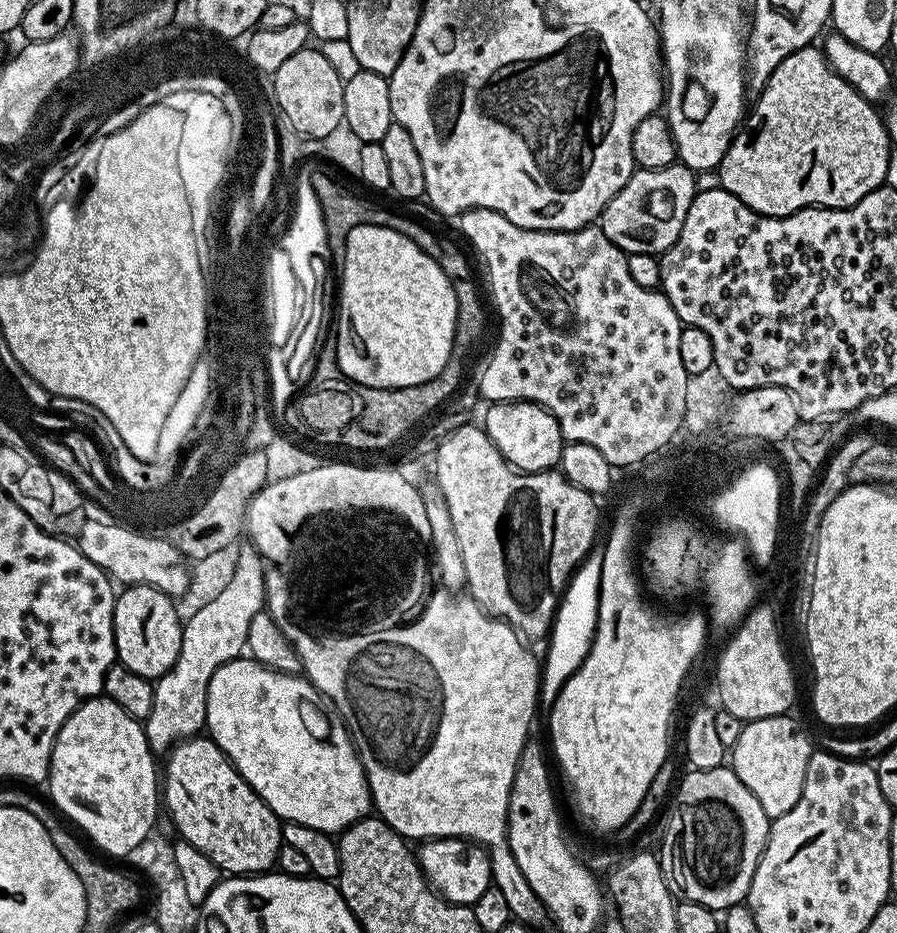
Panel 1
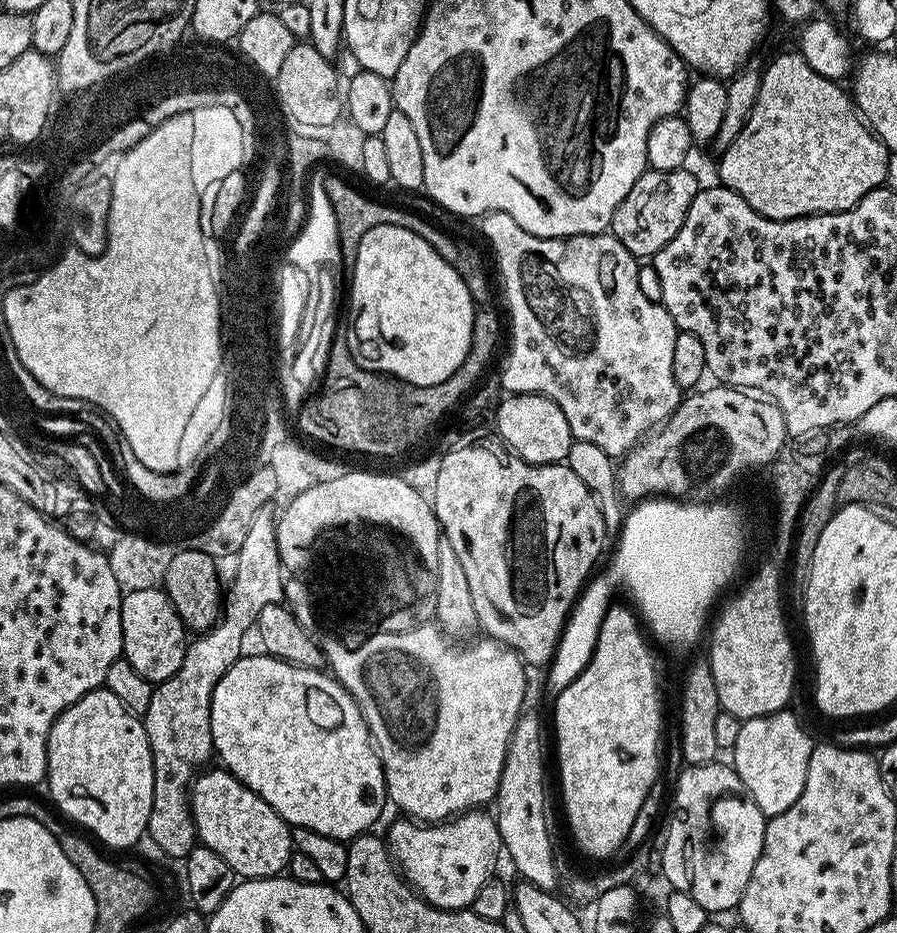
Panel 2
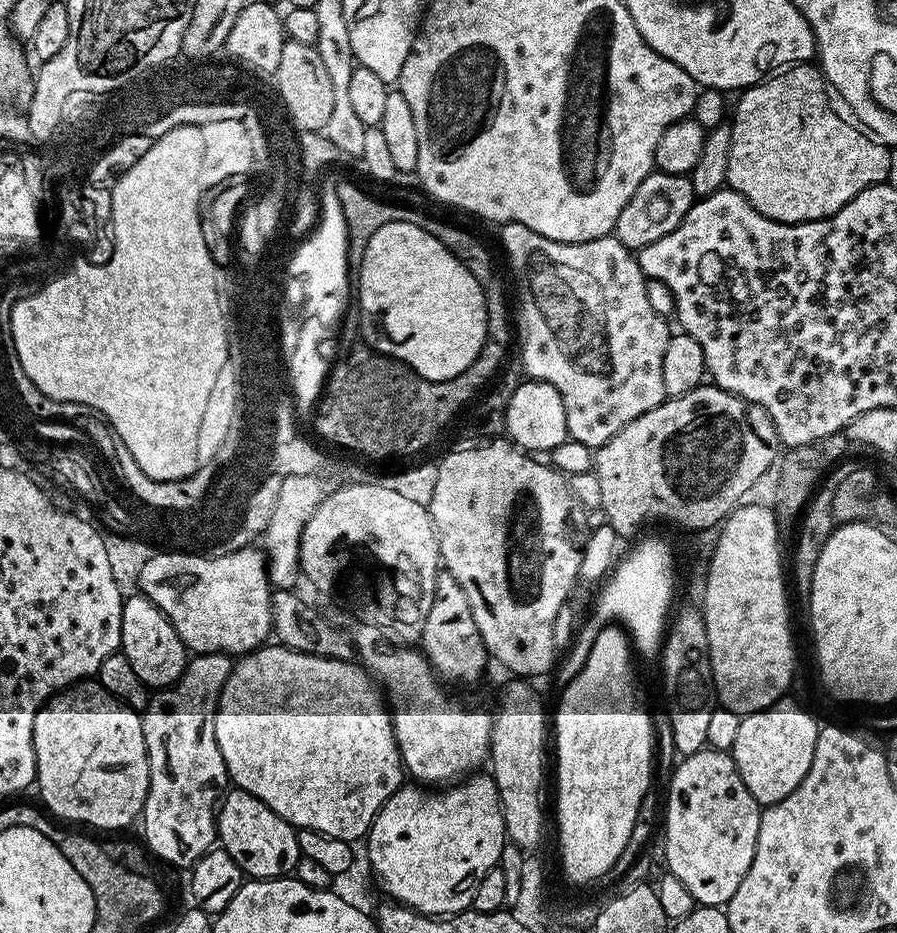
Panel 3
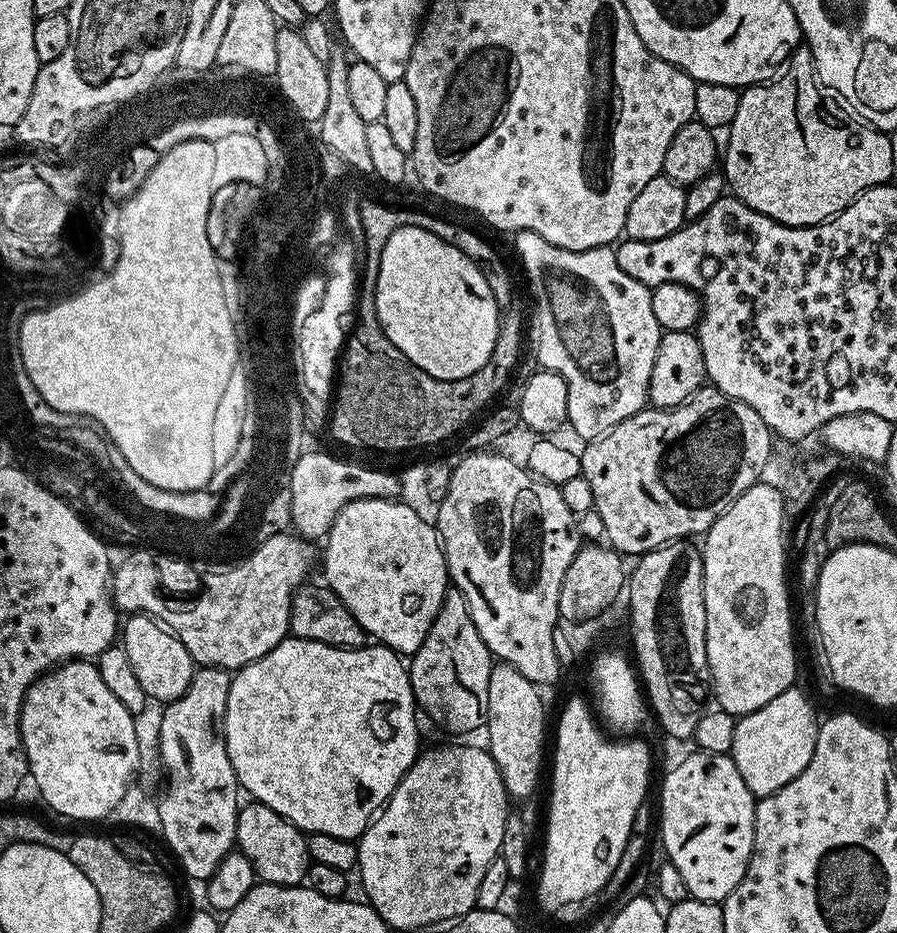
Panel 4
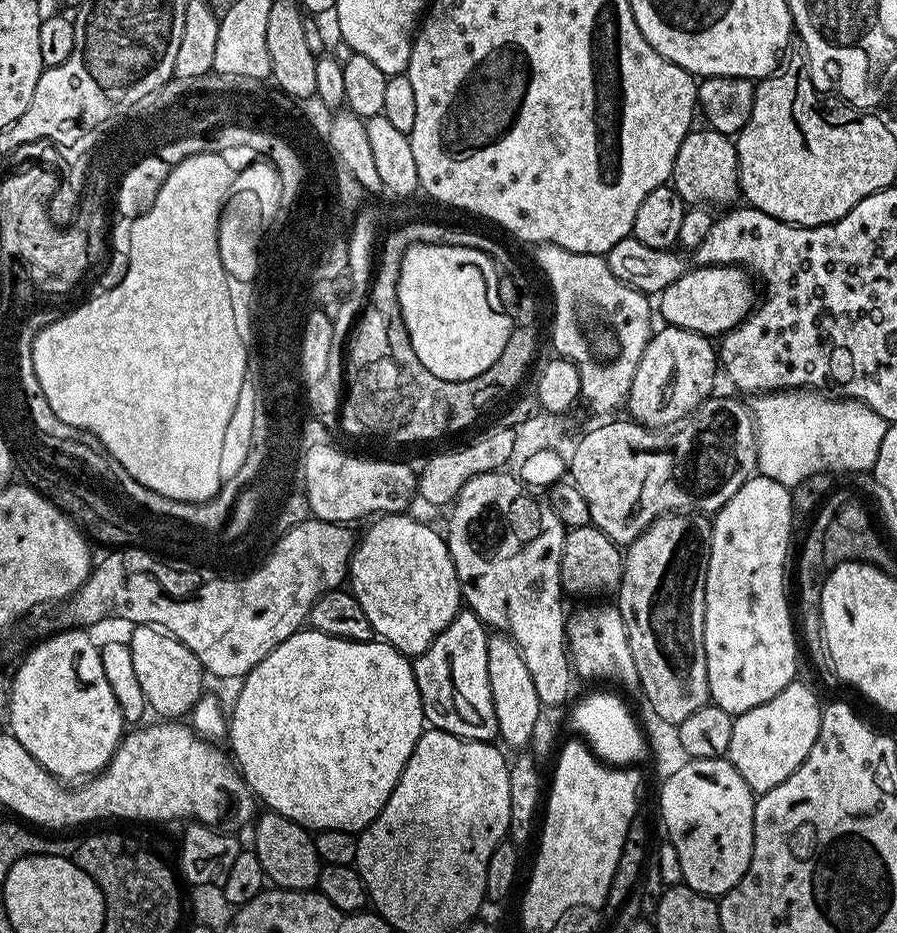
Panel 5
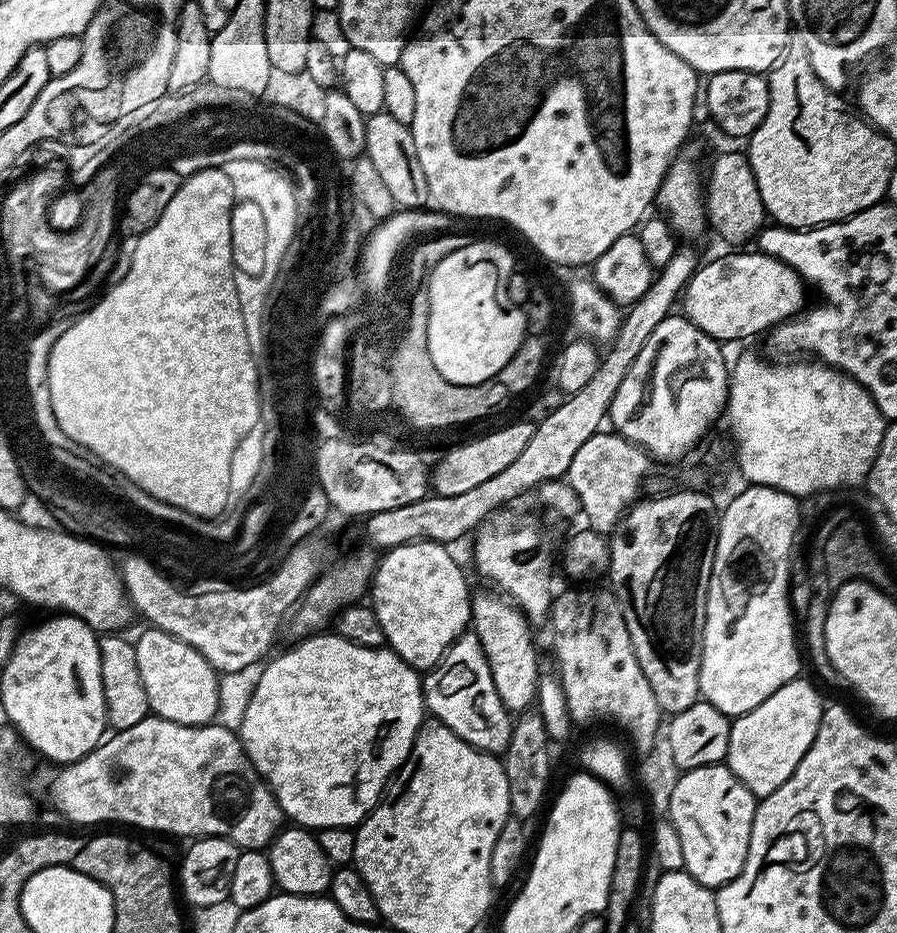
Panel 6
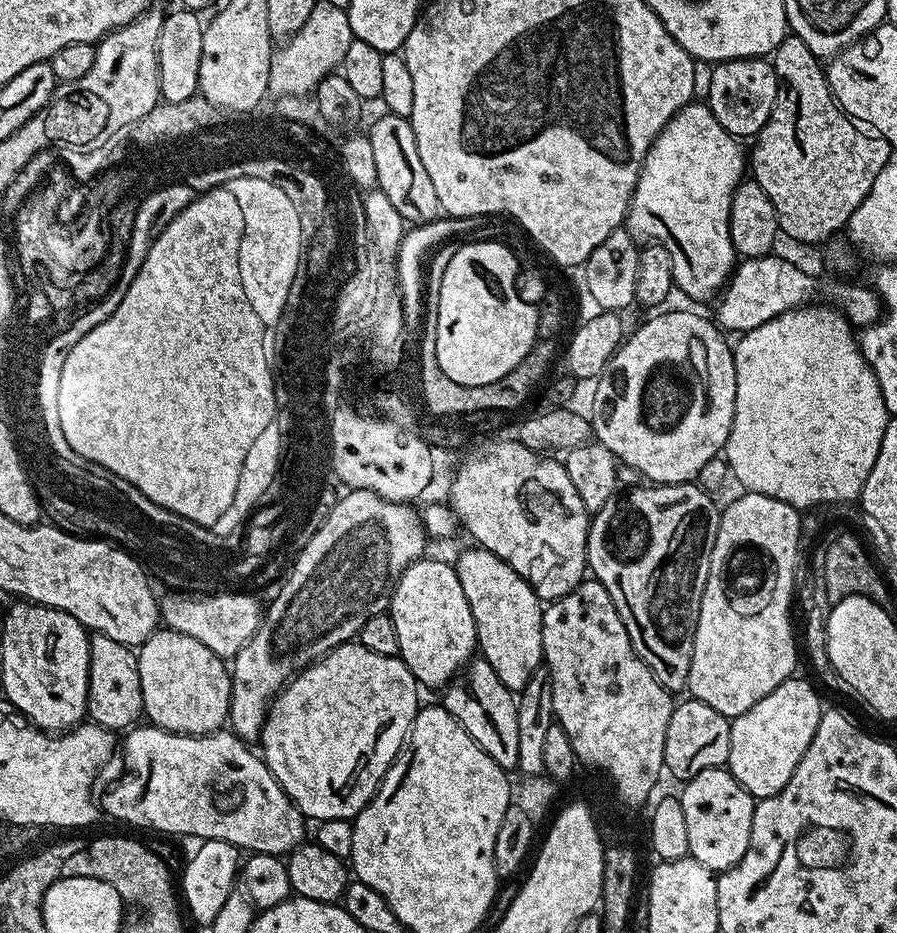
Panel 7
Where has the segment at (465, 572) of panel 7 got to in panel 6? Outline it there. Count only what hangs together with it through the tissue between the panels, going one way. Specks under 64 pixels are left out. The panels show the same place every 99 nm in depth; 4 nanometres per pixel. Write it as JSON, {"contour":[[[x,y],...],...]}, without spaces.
{"contour":[[[480,592],[472,596],[470,628],[475,632],[478,642],[482,642],[490,674],[494,674],[498,698],[502,698],[509,712],[519,714],[533,707],[536,683],[540,681],[542,671],[542,665],[536,661],[536,640],[532,637],[534,628],[528,617],[511,600],[492,592]]]}

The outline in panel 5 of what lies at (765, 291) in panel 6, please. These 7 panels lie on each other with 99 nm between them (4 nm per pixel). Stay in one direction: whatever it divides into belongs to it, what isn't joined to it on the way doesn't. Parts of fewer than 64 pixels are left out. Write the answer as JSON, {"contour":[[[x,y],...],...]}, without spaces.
{"contour":[[[706,264],[689,267],[658,294],[657,300],[659,317],[661,314],[669,327],[720,338],[738,327],[752,313],[758,303],[758,288],[753,277],[737,265]]]}

